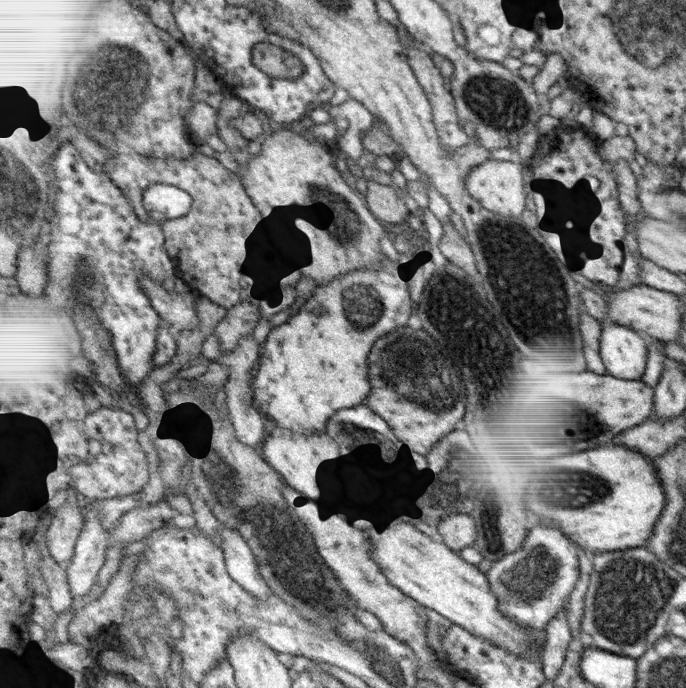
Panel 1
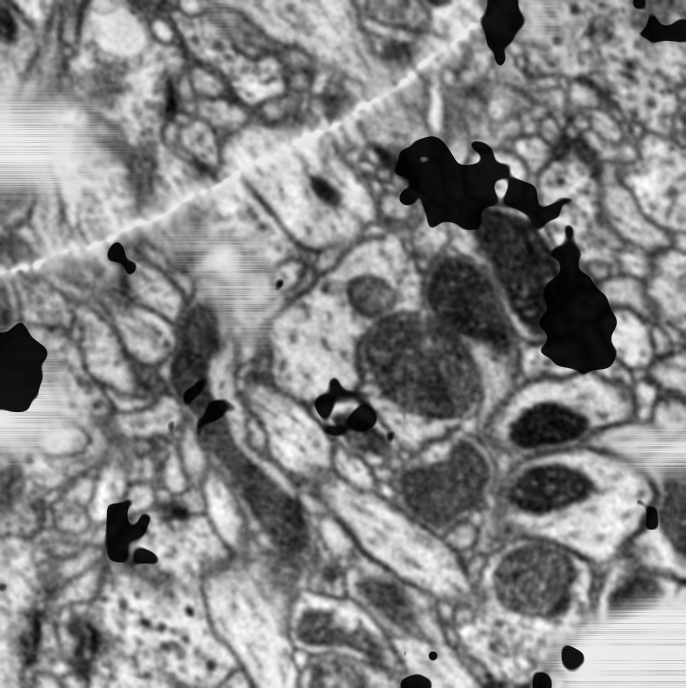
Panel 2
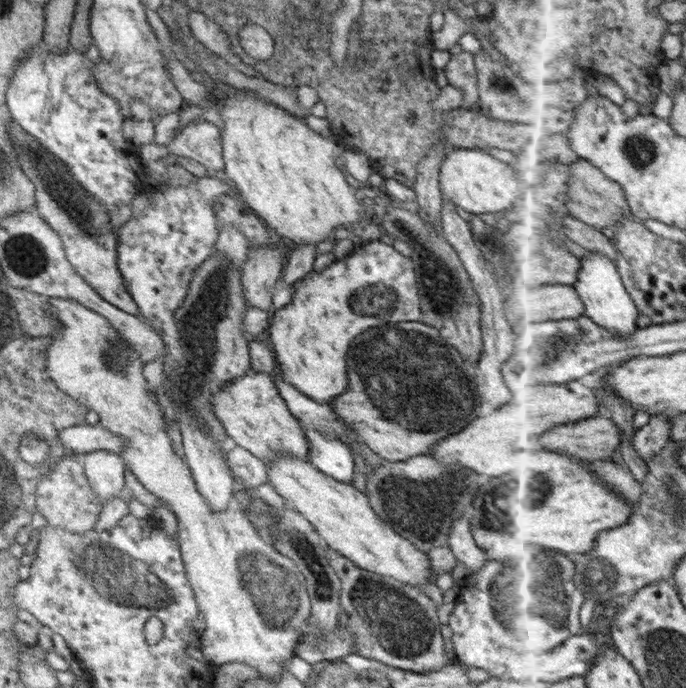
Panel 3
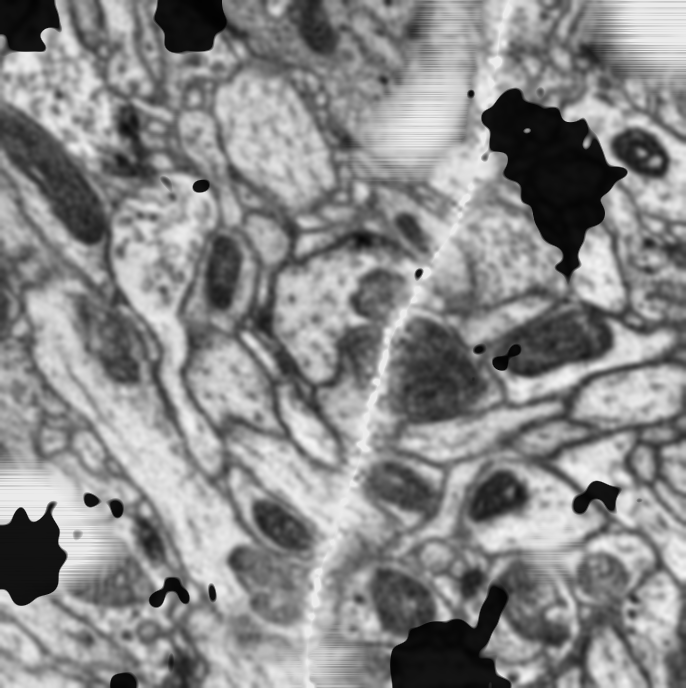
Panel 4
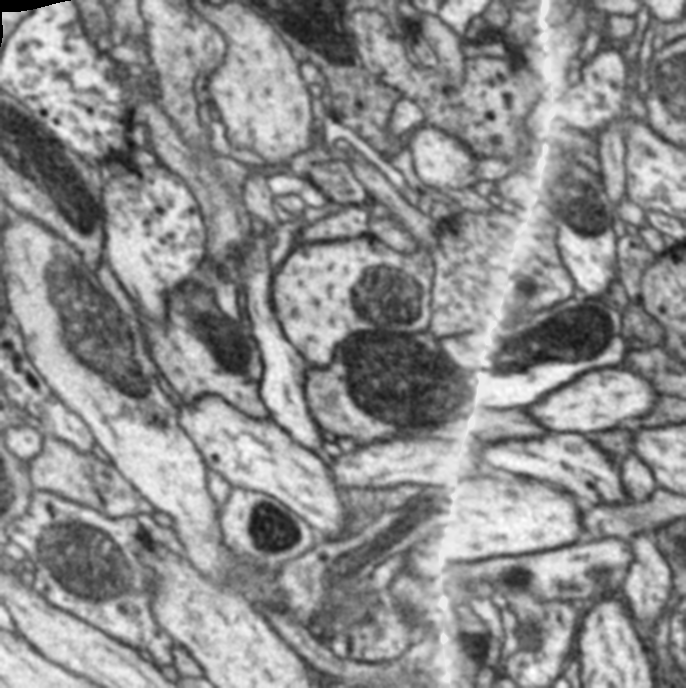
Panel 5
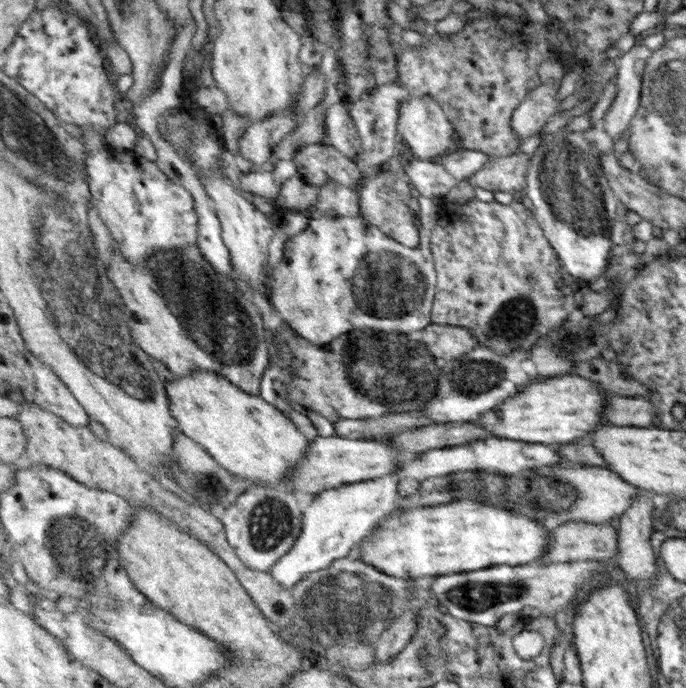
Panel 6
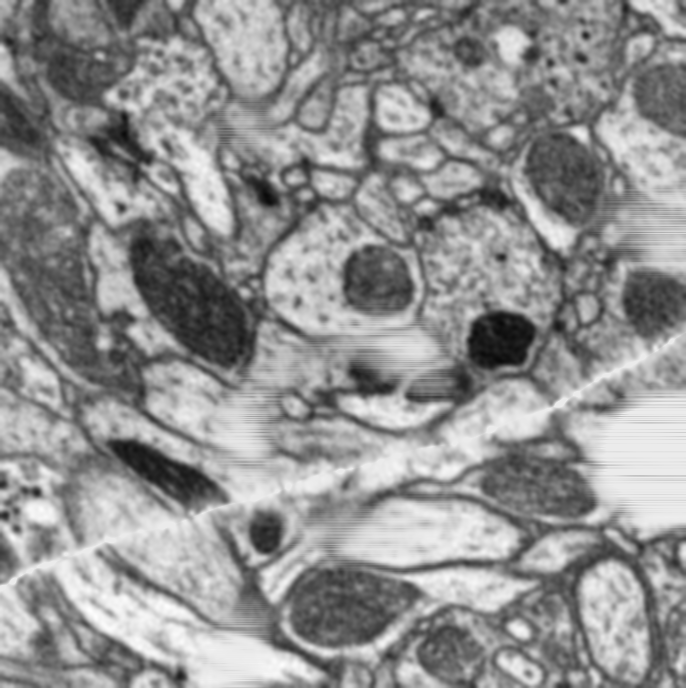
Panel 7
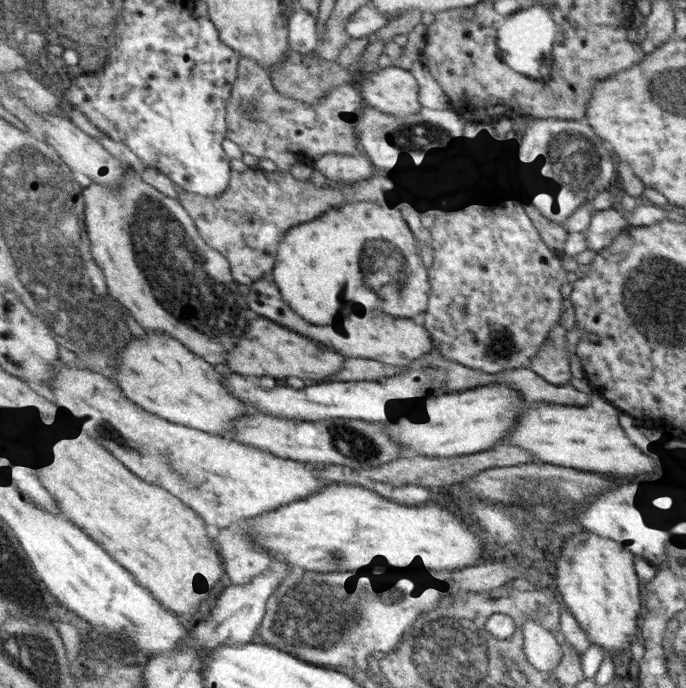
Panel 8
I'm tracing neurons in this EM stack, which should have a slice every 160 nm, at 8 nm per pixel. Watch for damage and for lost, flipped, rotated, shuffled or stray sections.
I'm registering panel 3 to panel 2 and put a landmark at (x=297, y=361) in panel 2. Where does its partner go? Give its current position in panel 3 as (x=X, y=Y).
(x=291, y=372)

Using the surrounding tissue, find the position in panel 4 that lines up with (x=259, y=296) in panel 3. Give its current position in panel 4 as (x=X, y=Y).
(x=257, y=295)

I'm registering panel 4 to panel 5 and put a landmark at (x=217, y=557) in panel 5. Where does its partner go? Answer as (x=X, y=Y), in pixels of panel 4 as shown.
(x=216, y=555)

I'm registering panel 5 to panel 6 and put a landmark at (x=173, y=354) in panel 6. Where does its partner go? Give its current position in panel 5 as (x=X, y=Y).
(x=172, y=363)

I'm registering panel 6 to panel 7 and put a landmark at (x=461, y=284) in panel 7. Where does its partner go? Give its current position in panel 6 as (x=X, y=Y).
(x=469, y=280)

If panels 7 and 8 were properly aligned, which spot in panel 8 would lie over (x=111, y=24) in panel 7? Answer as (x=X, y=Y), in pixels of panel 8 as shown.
(x=119, y=20)

